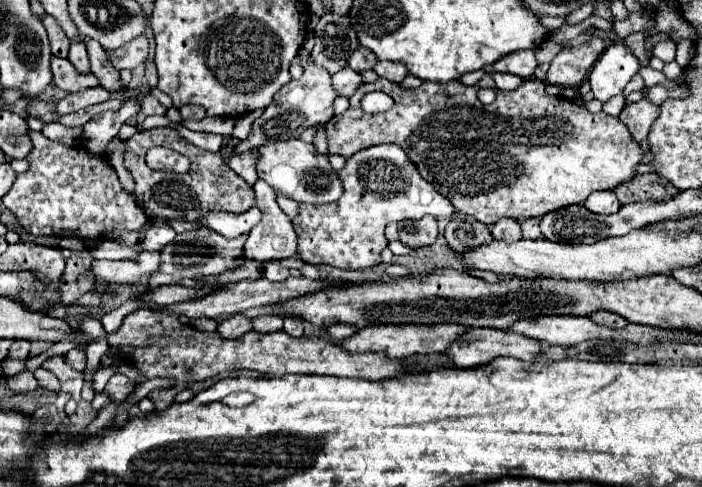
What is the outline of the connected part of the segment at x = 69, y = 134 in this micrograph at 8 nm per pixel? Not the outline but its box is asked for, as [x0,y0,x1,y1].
[42,122,84,146]

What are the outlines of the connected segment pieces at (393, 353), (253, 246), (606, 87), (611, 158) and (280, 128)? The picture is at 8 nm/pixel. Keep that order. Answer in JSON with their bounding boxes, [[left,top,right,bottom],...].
[[340,324,468,358],[244,178,298,264],[588,44,638,102],[324,74,642,226],[236,62,338,152]]

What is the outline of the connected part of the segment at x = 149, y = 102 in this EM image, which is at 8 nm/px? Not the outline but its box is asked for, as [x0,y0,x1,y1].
[140,96,166,116]

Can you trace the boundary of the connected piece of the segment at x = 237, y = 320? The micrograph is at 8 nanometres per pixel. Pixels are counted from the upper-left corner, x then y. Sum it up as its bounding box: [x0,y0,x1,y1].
[218,314,252,340]

